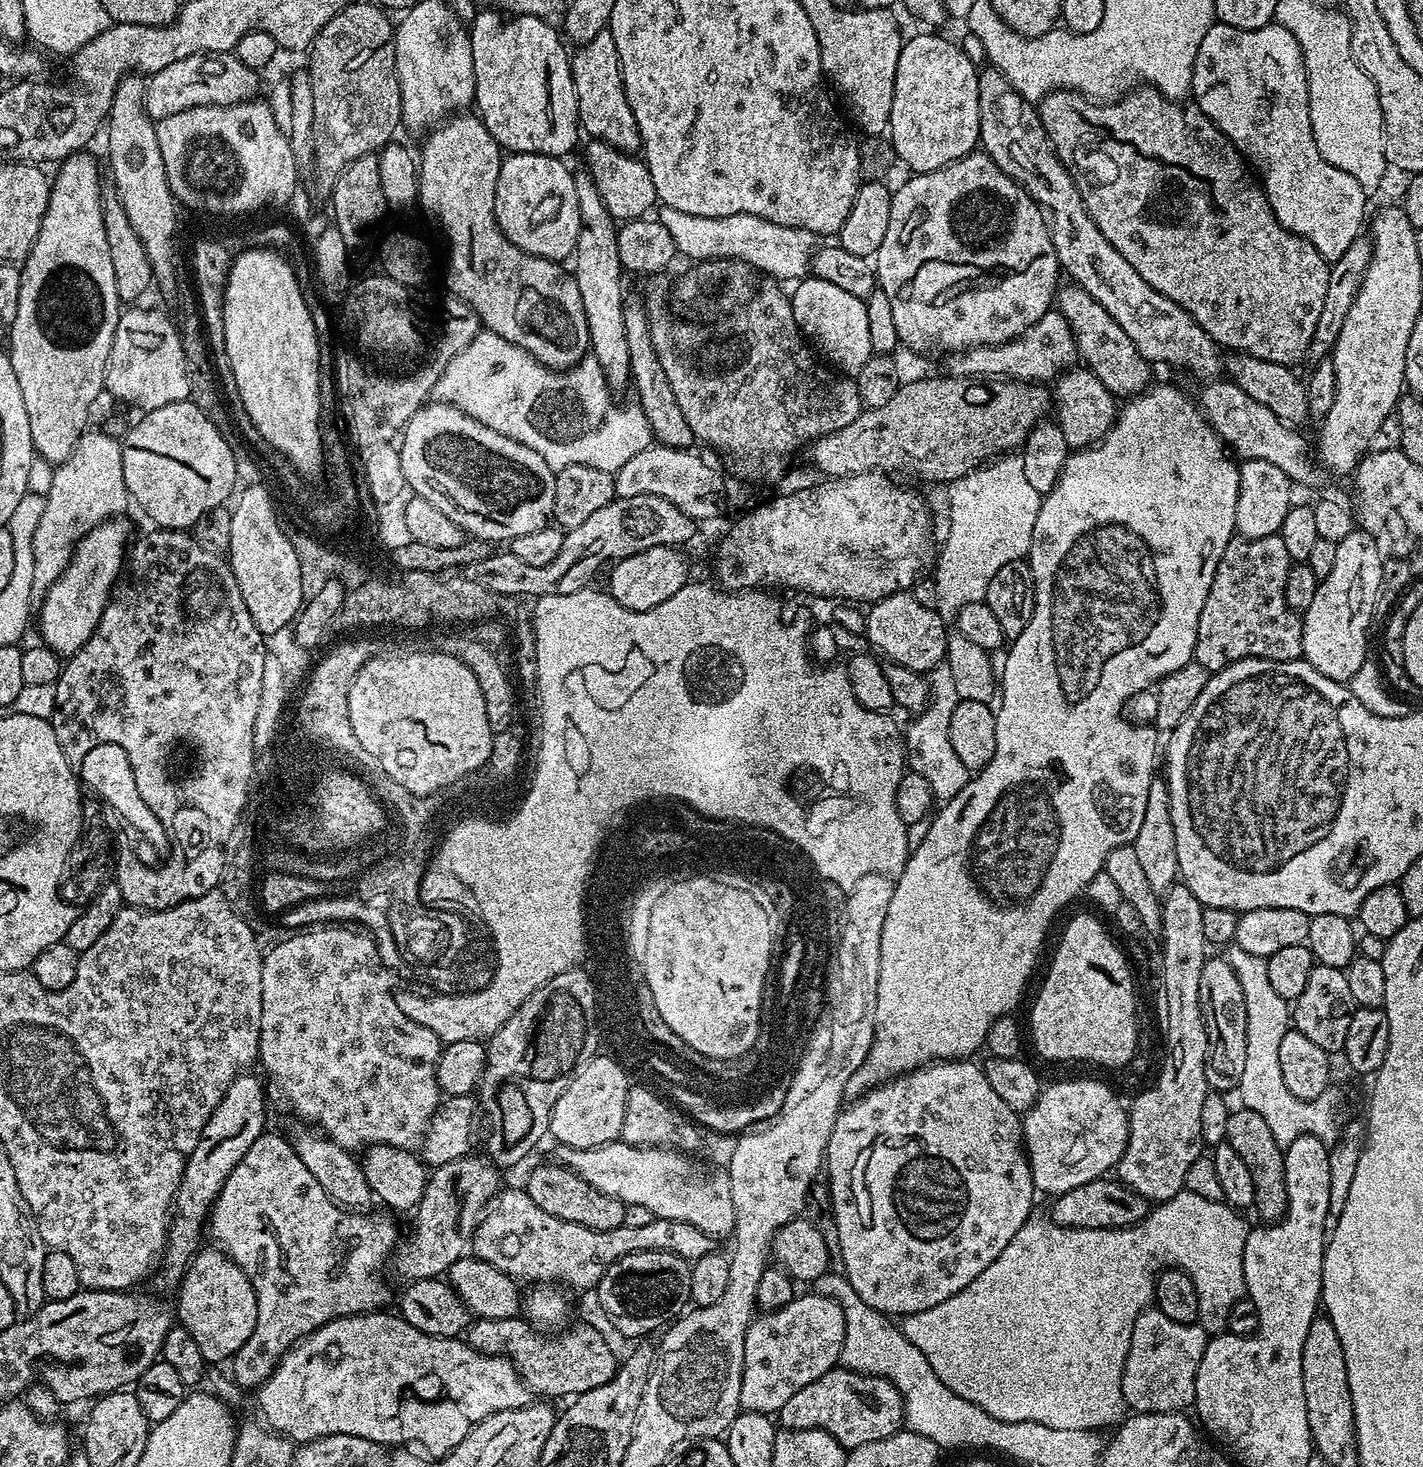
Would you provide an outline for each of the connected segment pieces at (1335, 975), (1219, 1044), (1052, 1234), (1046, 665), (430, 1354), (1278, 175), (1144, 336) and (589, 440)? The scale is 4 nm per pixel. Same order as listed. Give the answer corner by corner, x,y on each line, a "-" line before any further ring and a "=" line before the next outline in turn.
1313,963
1310,978
1306,978
1302,994
1298,994
1298,998
1291,1005
1290,1020
1295,1031
1306,1034
1310,1042
1322,1046
1322,1050
1330,1054
1340,1054
1344,1051
1346,1030
1350,1030
1350,1018
1356,1009
1344,969
=
1209,958
1204,961
1202,966
1202,982
1198,986
1198,994
1200,995
1200,1005
1202,1006
1202,1014
1204,1015
1204,1025
1208,1031
1208,1061
1204,1063
1204,1069
1206,1070
1206,1082
1209,1089
1213,1092
1219,1092
1221,1094
1228,1094
1228,1091
1239,1089
1242,1082
1242,1069
1246,1067
1246,998
1242,995
1242,984
1238,982
1238,974
1234,974
1234,970
1230,966
1230,962
1227,958
=
1183,1191
1174,1198
1157,1203
1148,1213
1148,1217
1131,1224
1128,1228
1064,1228
1056,1224
1047,1215
1033,1214
1028,1221
1010,1238
1010,1246
970,1282
954,1298
946,1298
946,1302
938,1302
938,1306
930,1306
930,1310
915,1312
903,1317
902,1327
906,1338
926,1354
926,1362
938,1374
938,1378
954,1394
966,1398
966,1402
974,1402
974,1406
982,1406
986,1414
998,1418
1002,1422
1038,1422
1042,1426
1050,1426
1054,1430
1097,1430
1111,1429
1121,1423
1126,1412
1124,1395
1122,1394
1122,1370
1126,1362
1126,1354
1130,1350
1130,1334
1134,1334
1134,1322
1153,1303
1156,1295
1156,1277
1165,1268
1180,1268
1187,1272
1198,1290
1198,1323
1209,1334
1220,1334
1228,1327
1230,1310
1234,1302
1238,1302
1245,1295
1244,1287
1244,1247
1250,1231
1250,1224
1243,1220
1237,1209
1221,1202
1210,1201
1199,1194
=
1156,382
1125,404
1128,405
1119,409
1115,424
1103,440
1069,455
1058,482
1041,499
1038,518
1034,522
1032,545
1026,557
1032,568
1036,591
1034,612
1022,634
1013,639
1007,649
1008,657
1002,673
1002,687
998,692
998,707
995,709
994,758
990,758
988,765
975,773
968,784
962,786
958,794
954,794
954,798
939,805
940,813
938,808
931,817
932,825
925,830
920,845
917,848
915,845
909,851
908,861
895,877
894,898
890,898
890,908
886,911
885,926
882,928
881,972
872,1047
862,1066
852,1072
847,1088
849,1097
859,1098
877,1084
905,1072
913,1072
924,1064
937,1060
963,1060
976,1054
972,1052
979,1048
983,1049
990,1026
994,1026
998,1017
1009,1015
1013,1011
1012,1007
1019,1002
1032,976
1032,967
1040,956
1040,947
1048,936
1052,919
1079,892
1081,895
1087,889
1094,874
1104,871
1110,850
1131,844
1142,827
1142,814
1146,814
1146,794
1150,794
1150,782
1158,772
1158,733
1155,727
1135,728
1130,721
1124,720
1123,704
1131,696
1146,691
1148,687
1151,689
1174,670
1193,663
1198,614
1202,614
1202,606
1206,606
1206,594
1210,594
1214,570
1218,570
1218,562
1236,532
1240,470
1220,435
1201,412
1199,403
1195,399
1188,400
1182,389
=
388,1310
362,1312
359,1316
343,1316
326,1322
316,1332
289,1348
275,1370
255,1389
254,1396
263,1423
297,1445
316,1440
319,1436
350,1434
388,1446
388,1428
392,1428
396,1392
400,1392
408,1380
416,1380
420,1372
440,1372
440,1376
448,1380
452,1396
456,1396
456,1400
468,1408
468,1416
480,1416
483,1420
495,1412
524,1408
534,1400
533,1390
524,1383
507,1356
480,1352
460,1338
422,1334
422,1330
414,1330
410,1322
406,1322
399,1314
392,1313
391,1316
=
1214,22
1210,30
1206,30
1206,38
1202,38
1202,46
1198,46
1190,92
1193,97
1196,95
1195,107
1200,108
1202,114
1206,114
1206,118
1222,130
1222,134
1226,134
1228,141
1258,173
1266,198
1281,226
1306,238
1306,242
1310,242
1325,260
1333,262
1342,258
1350,244
1362,235
1360,227
1363,224
1365,227
1366,189
1360,185
1358,178
1350,178
1346,170
1330,166
1330,162
1318,154
1318,142
1314,142
1314,130
1310,126
1308,71
1298,38
1275,22
1258,30
1238,30
1234,26
=
991,66
985,67
978,78
978,114
979,147
1032,195
1048,217
1050,240
1061,269
1072,275
1069,276
1071,283
1086,290
1086,294
1090,294
1090,298
1094,298
1094,302
1098,302
1098,306
1102,306
1122,330
1126,330
1142,358
1157,365
1173,364
1203,378
1219,377
1222,372
1220,345
1202,330
1198,322
1194,322
1194,318
1190,318
1190,314
1186,314
1186,310
1182,310
1182,306
1170,302
1170,298
1150,287
1142,274
1138,274
1138,270
1134,270
1134,266
1130,266
1130,262
1106,242
1106,234
1094,226
1094,218
1090,218
1078,186
1074,186
1066,166
1052,149
1033,101
1024,100
1014,86
1010,86
1008,79
=
481,330
452,358
438,378
434,396
439,403
453,404
458,410
470,414
470,418
482,422
482,426
490,426
490,430
498,430
498,434
506,434
506,438
514,438
514,442
538,450
553,470
566,466
594,466
594,470
615,474
654,440
646,414
639,407
619,408
612,404
613,389
608,387
602,366
598,366
591,354
567,370
547,368
522,350
522,346
514,346
506,342
506,338
487,330

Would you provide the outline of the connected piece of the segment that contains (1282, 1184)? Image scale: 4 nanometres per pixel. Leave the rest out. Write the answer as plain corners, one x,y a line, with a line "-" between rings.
1236,1106
1229,1111
1226,1118
1226,1143
1250,1166
1250,1178
1254,1178
1256,1202
1254,1212
1261,1216
1261,1221
1275,1222
1286,1214
1288,1199
1286,1198
1286,1170
1284,1169
1284,1149
1274,1142
1274,1133
1270,1126
1254,1110

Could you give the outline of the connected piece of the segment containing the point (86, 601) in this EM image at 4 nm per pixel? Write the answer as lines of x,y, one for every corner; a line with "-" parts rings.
113,518
90,529
72,551
68,569
52,583
48,592
43,593
41,600
44,601
41,604
39,601
39,639
62,658
74,655
87,642
90,634
94,634
112,598
112,589
126,563
126,545
129,543
122,521

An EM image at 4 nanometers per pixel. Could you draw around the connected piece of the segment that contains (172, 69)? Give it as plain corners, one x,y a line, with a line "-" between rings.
199,52
182,58
179,62
170,62
162,70
151,73
144,86
144,109
151,120
170,118
182,110
198,106
230,106
242,104
253,99
260,88
257,69
246,66
232,52

